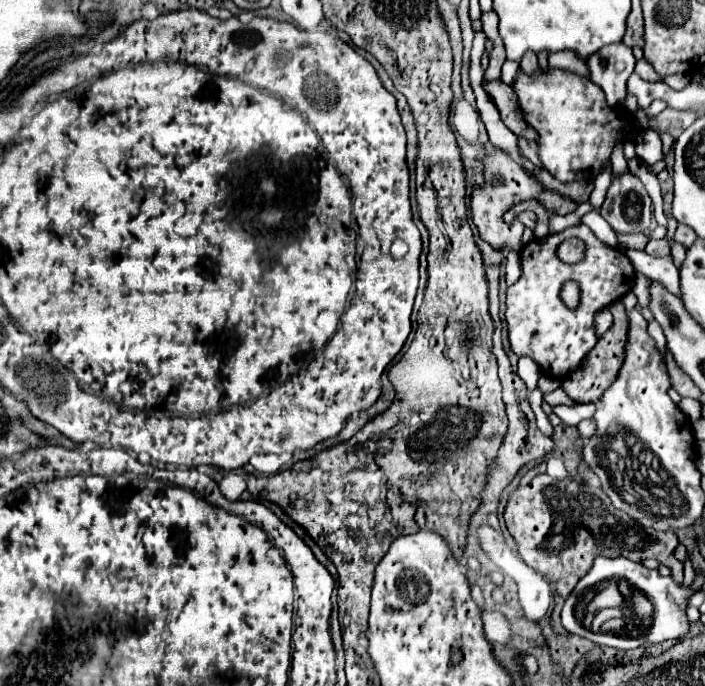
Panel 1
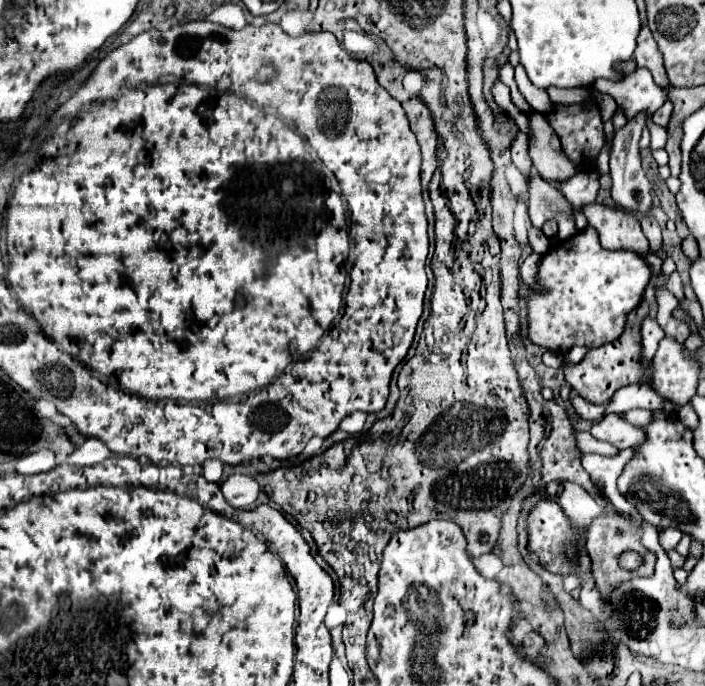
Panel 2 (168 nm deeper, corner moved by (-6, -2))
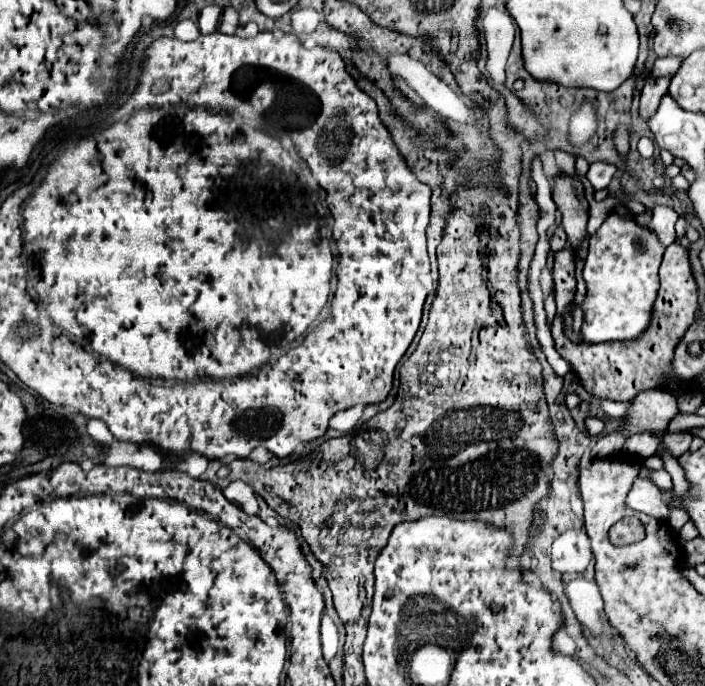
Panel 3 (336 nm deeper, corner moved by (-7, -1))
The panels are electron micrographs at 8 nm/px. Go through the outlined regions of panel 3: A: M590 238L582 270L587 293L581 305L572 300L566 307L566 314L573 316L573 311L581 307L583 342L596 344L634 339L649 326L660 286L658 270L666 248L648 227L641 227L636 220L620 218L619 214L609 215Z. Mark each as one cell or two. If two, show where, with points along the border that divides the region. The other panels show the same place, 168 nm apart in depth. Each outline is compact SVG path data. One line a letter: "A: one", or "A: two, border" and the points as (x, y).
A: one

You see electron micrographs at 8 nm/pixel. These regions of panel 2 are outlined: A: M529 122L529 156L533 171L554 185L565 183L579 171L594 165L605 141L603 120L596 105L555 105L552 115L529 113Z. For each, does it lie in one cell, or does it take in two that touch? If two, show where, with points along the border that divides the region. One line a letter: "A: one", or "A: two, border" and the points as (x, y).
A: two, border (545, 116), (547, 122), (557, 135), (563, 152), (578, 171)

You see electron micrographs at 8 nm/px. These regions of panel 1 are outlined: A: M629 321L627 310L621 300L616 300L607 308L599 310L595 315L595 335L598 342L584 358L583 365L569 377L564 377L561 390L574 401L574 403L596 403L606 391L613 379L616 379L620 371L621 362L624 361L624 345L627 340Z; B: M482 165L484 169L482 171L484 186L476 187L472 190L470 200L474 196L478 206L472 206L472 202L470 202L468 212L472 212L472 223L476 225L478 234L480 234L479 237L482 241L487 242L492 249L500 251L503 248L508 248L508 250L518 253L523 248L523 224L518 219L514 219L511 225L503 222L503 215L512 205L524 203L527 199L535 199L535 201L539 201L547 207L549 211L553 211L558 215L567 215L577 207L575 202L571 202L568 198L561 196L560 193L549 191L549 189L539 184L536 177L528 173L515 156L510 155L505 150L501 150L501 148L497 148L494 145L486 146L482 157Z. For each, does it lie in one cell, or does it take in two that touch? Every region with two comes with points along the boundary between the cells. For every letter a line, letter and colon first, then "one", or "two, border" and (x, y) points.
A: two, border (607, 307), (612, 316), (612, 323), (600, 338)
B: one

